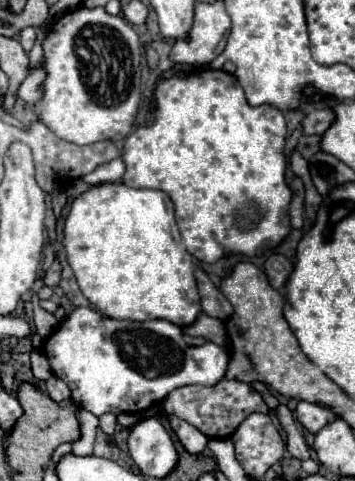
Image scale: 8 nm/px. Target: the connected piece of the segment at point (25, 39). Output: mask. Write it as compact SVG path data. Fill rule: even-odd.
M32 26L24 28L22 34L20 34L20 44L22 44L22 48L24 48L26 52L30 52L34 40L36 40L36 28L32 28Z

